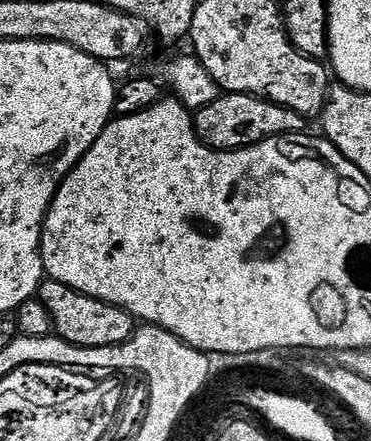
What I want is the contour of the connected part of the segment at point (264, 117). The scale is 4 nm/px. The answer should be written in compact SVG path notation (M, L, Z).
M222 92L213 103L196 110L193 117L197 138L210 149L242 149L265 141L268 137L282 137L284 133L304 133L307 129L305 125L306 118L300 117L295 111L246 93Z

